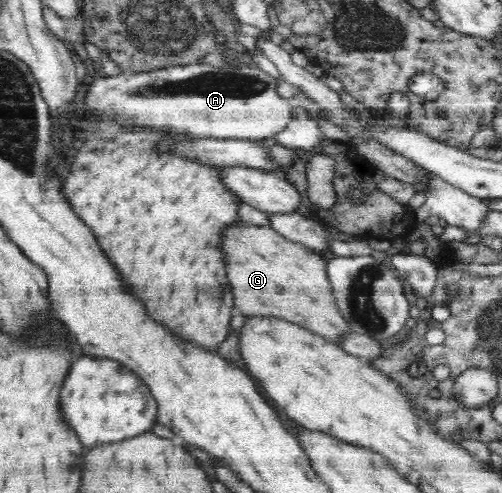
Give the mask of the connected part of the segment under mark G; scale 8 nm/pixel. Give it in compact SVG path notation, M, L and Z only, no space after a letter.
M247 225L247 230L235 230L227 242L227 254L231 254L231 289L234 306L245 317L272 317L290 322L300 328L318 334L324 340L338 344L339 340L351 331L346 318L343 318L327 277L327 258L311 252L306 246L285 238L270 227Z

